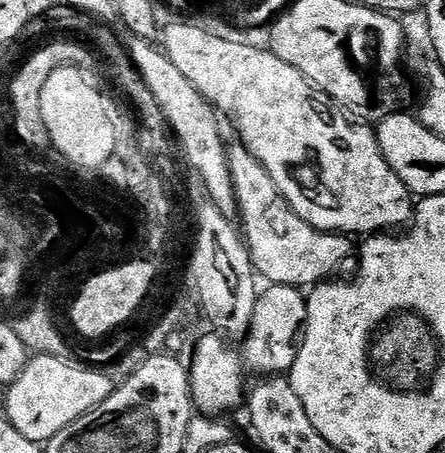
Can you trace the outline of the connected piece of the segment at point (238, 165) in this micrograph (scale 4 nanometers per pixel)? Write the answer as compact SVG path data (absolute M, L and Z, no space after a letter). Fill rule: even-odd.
M235 142L230 145L227 153L229 170L231 171L231 181L235 187L235 203L237 205L238 219L243 219L241 223L241 235L251 252L251 263L255 266L255 271L260 277L267 279L268 285L284 284L290 288L300 290L310 289L316 284L324 283L336 275L335 272L351 256L351 244L346 235L338 232L323 232L319 228L313 227L301 214L297 214L289 206L289 202L277 190L273 178L259 165L257 158L247 149L242 142Z

